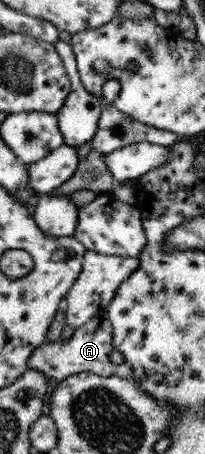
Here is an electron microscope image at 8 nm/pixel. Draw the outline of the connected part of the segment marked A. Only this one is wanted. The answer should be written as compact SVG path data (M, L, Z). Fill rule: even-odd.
M104 314L93 316L81 328L74 330L67 342L59 340L55 343L43 342L28 361L28 369L41 372L47 380L58 382L79 372L93 372L100 376L113 376L117 365L112 362L111 354L115 351L113 345L113 327Z

